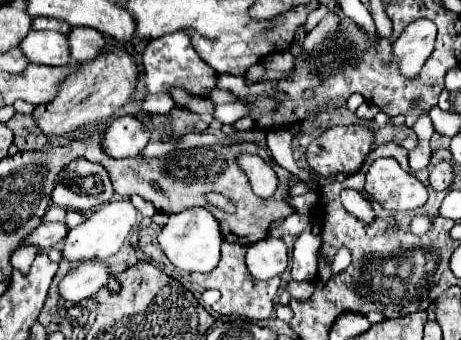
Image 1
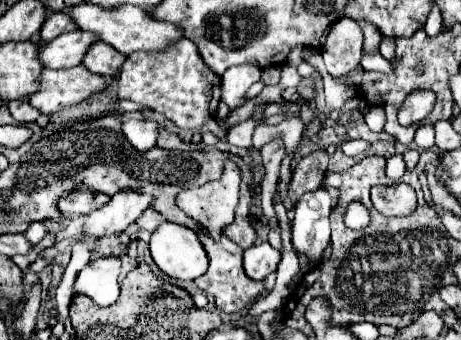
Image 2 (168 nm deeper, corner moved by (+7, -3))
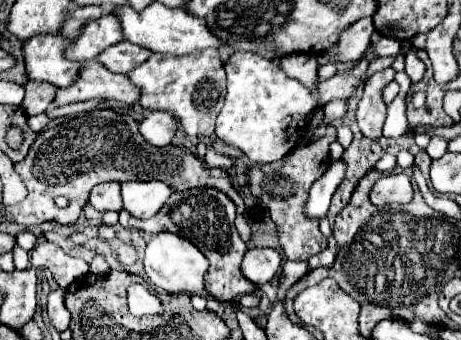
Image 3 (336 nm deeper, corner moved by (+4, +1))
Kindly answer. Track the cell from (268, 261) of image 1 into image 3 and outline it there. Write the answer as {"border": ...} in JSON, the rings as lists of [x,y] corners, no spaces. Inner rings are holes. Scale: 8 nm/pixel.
{"border":[[[252,248],[244,254],[242,274],[256,286],[270,282],[282,264],[282,256],[274,248]]]}

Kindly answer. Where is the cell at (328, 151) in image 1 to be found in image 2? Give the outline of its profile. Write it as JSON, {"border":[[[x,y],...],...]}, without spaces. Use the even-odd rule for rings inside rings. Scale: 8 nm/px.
{"border":[[[320,149],[308,154],[297,162],[289,186],[289,196],[285,198],[285,208],[293,208],[293,204],[309,190],[317,190],[323,186],[323,178],[327,172],[328,152]]]}

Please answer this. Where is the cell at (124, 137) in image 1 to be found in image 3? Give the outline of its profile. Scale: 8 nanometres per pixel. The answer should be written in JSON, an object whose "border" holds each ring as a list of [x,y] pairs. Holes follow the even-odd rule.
{"border":[[[152,112],[140,122],[140,134],[152,146],[168,146],[176,132],[176,118],[168,112]]]}

